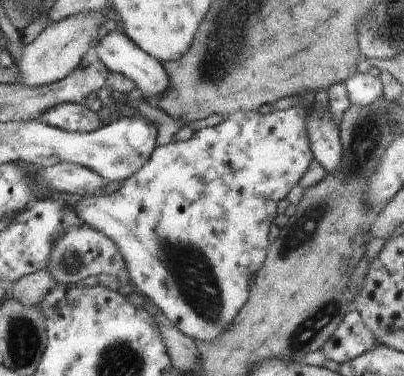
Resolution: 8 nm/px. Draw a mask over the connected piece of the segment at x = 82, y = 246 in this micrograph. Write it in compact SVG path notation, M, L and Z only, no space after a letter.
M85 224L80 227L70 227L68 231L64 231L60 235L58 243L54 243L54 253L52 253L52 257L49 257L49 266L46 271L56 282L64 285L74 284L90 275L100 273L114 275L123 284L130 280L126 262L114 243L110 239L106 239L106 235L102 235L100 231L94 231Z

